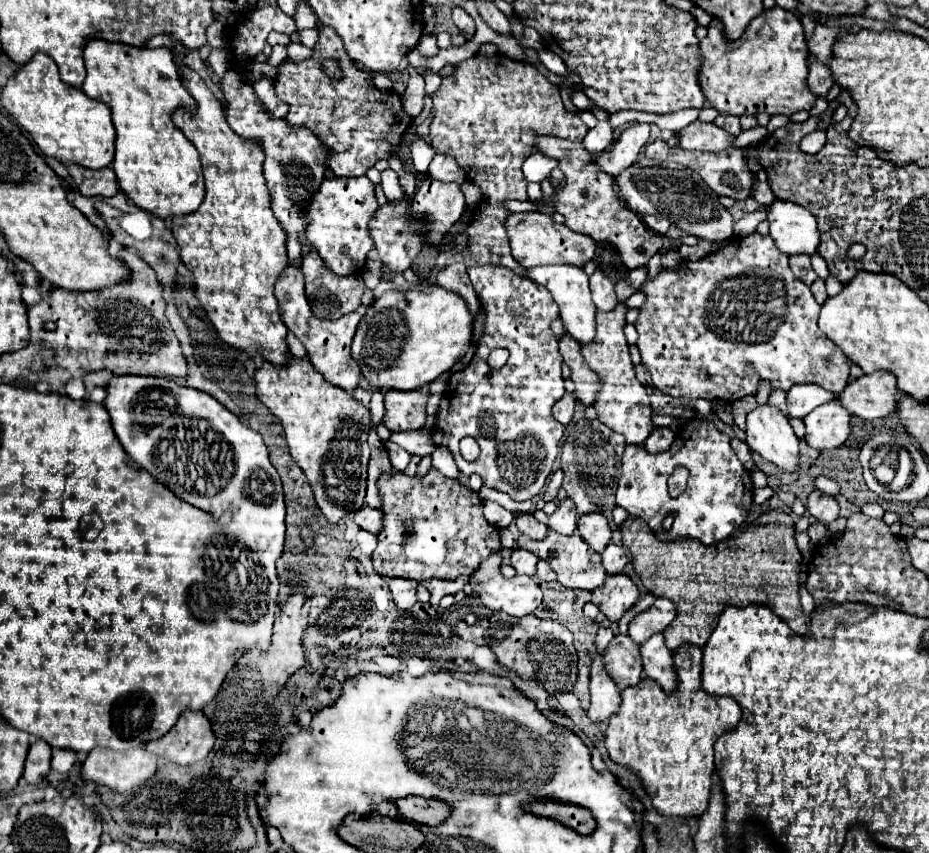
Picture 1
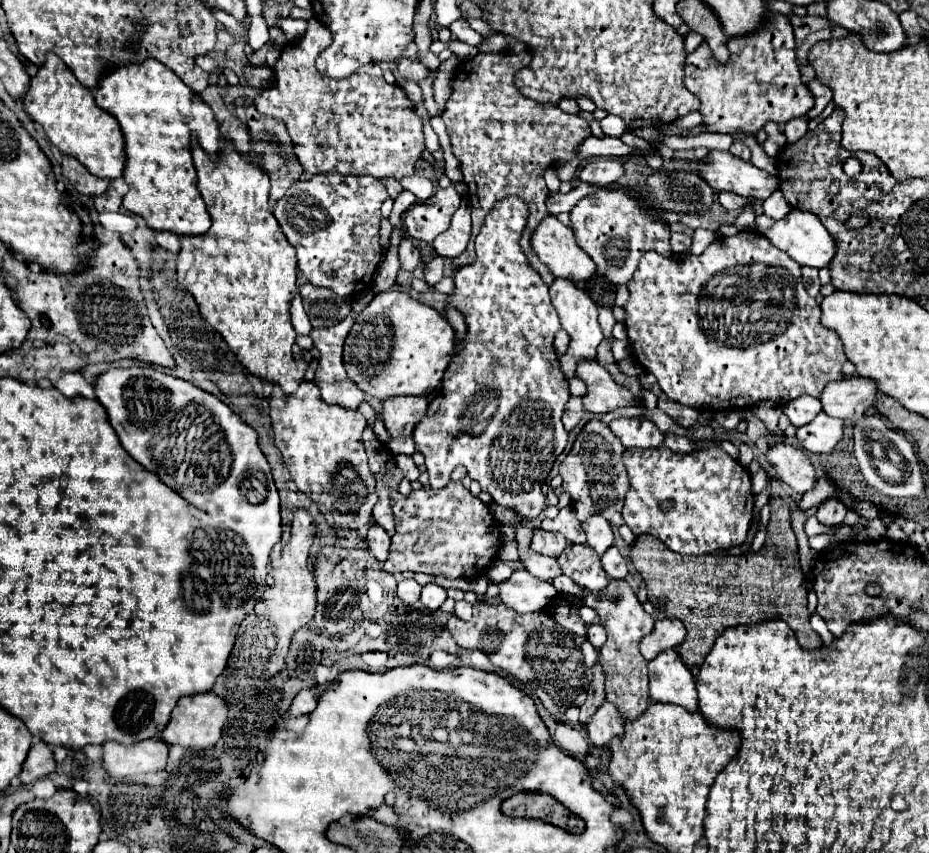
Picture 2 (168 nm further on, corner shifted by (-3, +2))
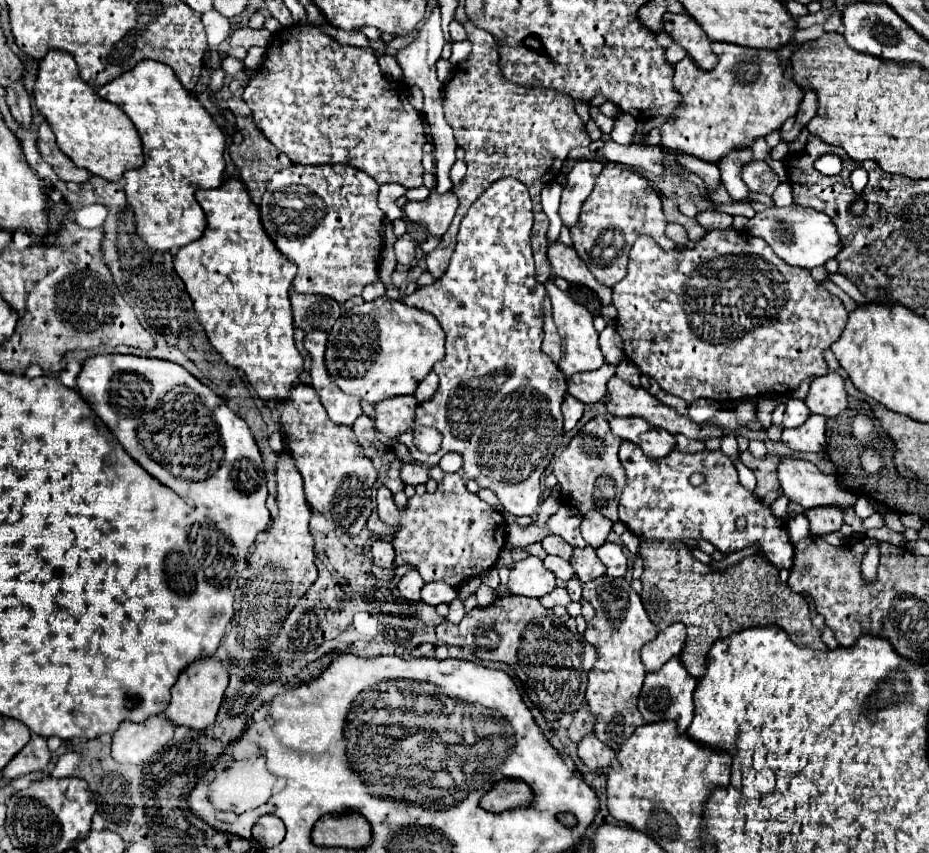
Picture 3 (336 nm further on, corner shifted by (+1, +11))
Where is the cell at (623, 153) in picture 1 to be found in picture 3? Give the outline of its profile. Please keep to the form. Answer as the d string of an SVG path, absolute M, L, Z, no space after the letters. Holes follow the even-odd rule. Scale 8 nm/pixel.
M577 160L567 174L569 184L563 188L561 196L561 206L559 206L559 216L563 220L563 226L571 228L579 220L581 204L583 200L591 194L595 176L599 176L599 170L603 168L601 162L595 160Z

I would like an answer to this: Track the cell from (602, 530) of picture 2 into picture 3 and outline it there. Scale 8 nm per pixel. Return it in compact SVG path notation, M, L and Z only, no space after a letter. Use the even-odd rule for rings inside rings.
M587 512L581 520L581 534L585 542L593 548L599 548L607 542L607 536L611 532L611 522L601 512Z

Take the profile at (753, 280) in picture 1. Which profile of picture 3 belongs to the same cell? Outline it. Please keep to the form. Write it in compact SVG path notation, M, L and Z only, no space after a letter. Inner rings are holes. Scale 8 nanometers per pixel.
M711 230L707 236L695 244L693 250L671 250L665 252L659 248L655 240L649 236L641 236L629 254L629 274L625 280L613 286L613 300L611 304L617 308L615 318L615 330L623 338L623 350L625 356L629 354L629 360L639 368L641 374L647 374L649 378L657 380L663 390L667 390L673 396L679 396L687 402L693 402L697 398L709 398L709 400L741 400L741 398L757 398L763 394L789 394L799 388L803 380L813 380L817 376L823 376L829 372L827 362L823 358L825 350L831 348L831 344L841 336L845 322L847 322L847 310L843 308L843 302L833 296L829 290L823 288L821 282L813 280L809 270L803 268L791 268L789 264L783 264L771 248L767 248L765 240L759 240L755 236L747 236L747 232L741 230Z

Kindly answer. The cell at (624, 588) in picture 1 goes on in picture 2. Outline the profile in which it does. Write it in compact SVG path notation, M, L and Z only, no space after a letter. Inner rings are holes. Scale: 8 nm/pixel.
M611 579L601 591L591 591L585 597L585 605L593 607L607 631L607 641L601 647L601 665L605 673L607 701L615 703L623 719L637 719L649 705L649 679L647 661L639 653L639 641L653 629L653 619L645 613L635 591L623 579Z

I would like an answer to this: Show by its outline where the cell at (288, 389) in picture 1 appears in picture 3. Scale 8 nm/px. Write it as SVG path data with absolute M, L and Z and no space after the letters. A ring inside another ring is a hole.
M299 384L293 388L293 398L277 402L281 412L281 426L287 432L287 446L295 460L299 474L303 476L303 488L307 504L321 512L327 520L341 528L353 528L357 532L365 526L371 514L371 490L377 480L377 470L365 456L351 428L339 428L331 424L317 392L311 386Z

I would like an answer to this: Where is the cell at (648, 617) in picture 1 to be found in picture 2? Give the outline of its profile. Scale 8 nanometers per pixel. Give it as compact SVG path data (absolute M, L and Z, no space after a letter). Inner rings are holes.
M677 617L655 619L653 631L641 639L639 651L647 661L651 661L663 649L675 649L685 639L685 635L687 631Z

